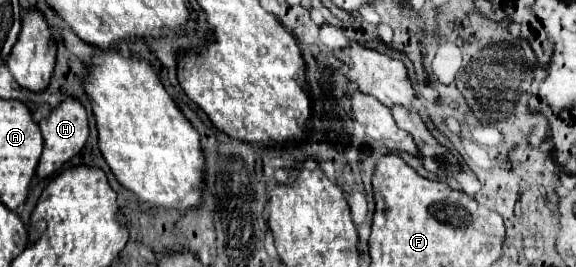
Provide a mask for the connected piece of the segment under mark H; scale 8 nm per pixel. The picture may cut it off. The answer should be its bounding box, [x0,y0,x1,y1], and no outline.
[37,96,89,178]

